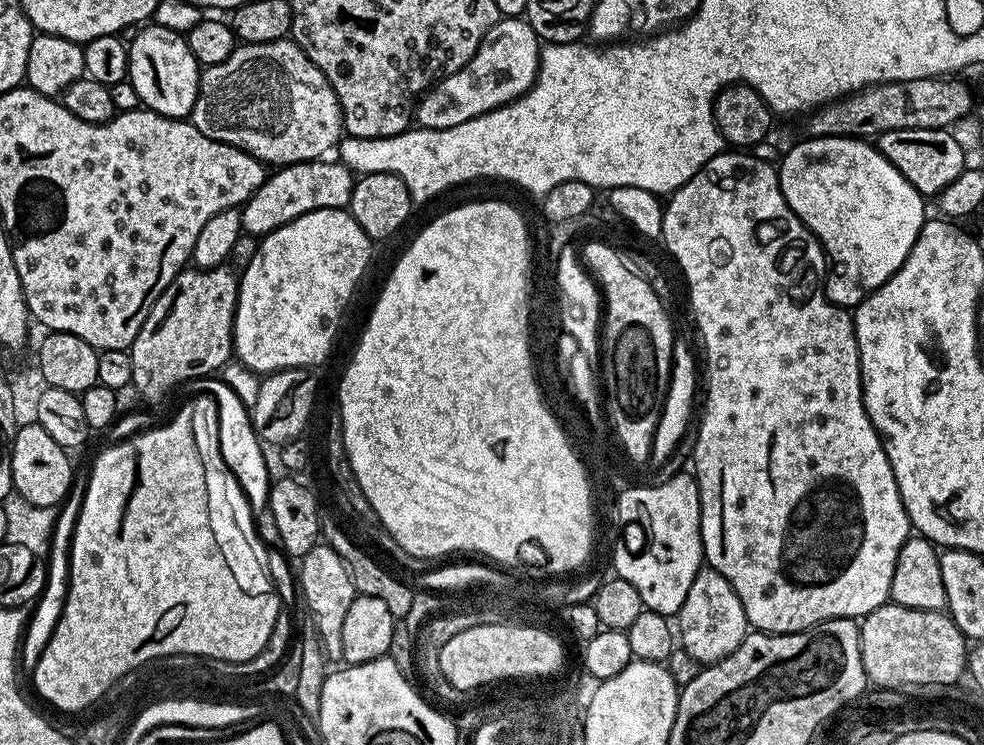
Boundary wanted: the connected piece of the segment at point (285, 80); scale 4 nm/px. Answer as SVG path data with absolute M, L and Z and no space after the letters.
M290 38L265 44L240 44L226 62L207 65L200 73L198 98L192 107L190 122L202 130L206 138L233 144L268 166L321 159L341 143L344 132L344 115L330 82L326 82L326 74L322 74Z

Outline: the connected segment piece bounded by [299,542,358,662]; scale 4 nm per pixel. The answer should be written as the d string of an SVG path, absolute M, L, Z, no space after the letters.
M323 542L315 544L311 550L299 561L300 564L300 592L312 611L311 623L322 641L323 651L329 661L343 661L342 624L349 613L350 604L358 595L352 584L352 576L344 560L331 546Z

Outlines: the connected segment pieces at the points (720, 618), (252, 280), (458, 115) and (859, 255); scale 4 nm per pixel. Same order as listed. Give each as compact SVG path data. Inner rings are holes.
M701 567L694 582L690 584L690 591L686 594L686 601L676 615L678 640L687 654L698 664L707 666L733 653L741 645L750 631L750 625L742 602L739 601L734 588L713 568Z
M327 208L326 210L307 212L263 237L259 241L255 258L242 269L242 275L238 280L240 293L236 299L236 317L232 331L232 347L235 359L257 374L267 374L287 368L312 368L317 366L316 364L322 363L332 352L332 343L335 342L336 331L340 328L340 315L343 314L344 307L347 306L348 299L351 298L352 291L356 288L356 283L363 278L364 271L368 268L368 259L372 256L372 248L374 248L373 241L369 240L368 235L362 230L362 226L358 226L358 222L351 212L343 208Z
M501 18L478 46L474 58L454 74L438 80L414 104L414 120L419 127L446 130L459 126L475 116L492 112L503 104L511 104L529 92L540 69L542 41L524 18Z
M813 136L804 138L778 164L780 189L788 208L820 242L833 260L832 273L826 276L826 295L833 304L861 304L878 286L882 286L904 264L923 226L925 197L880 153L875 143L851 136Z

